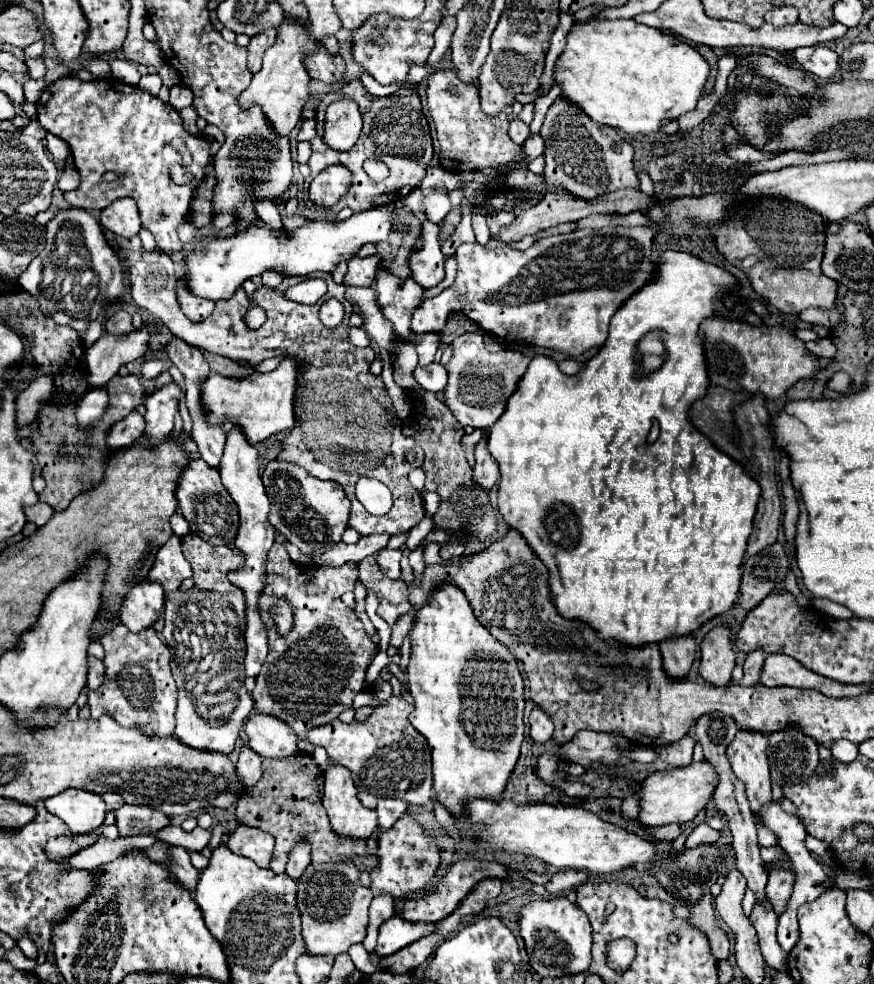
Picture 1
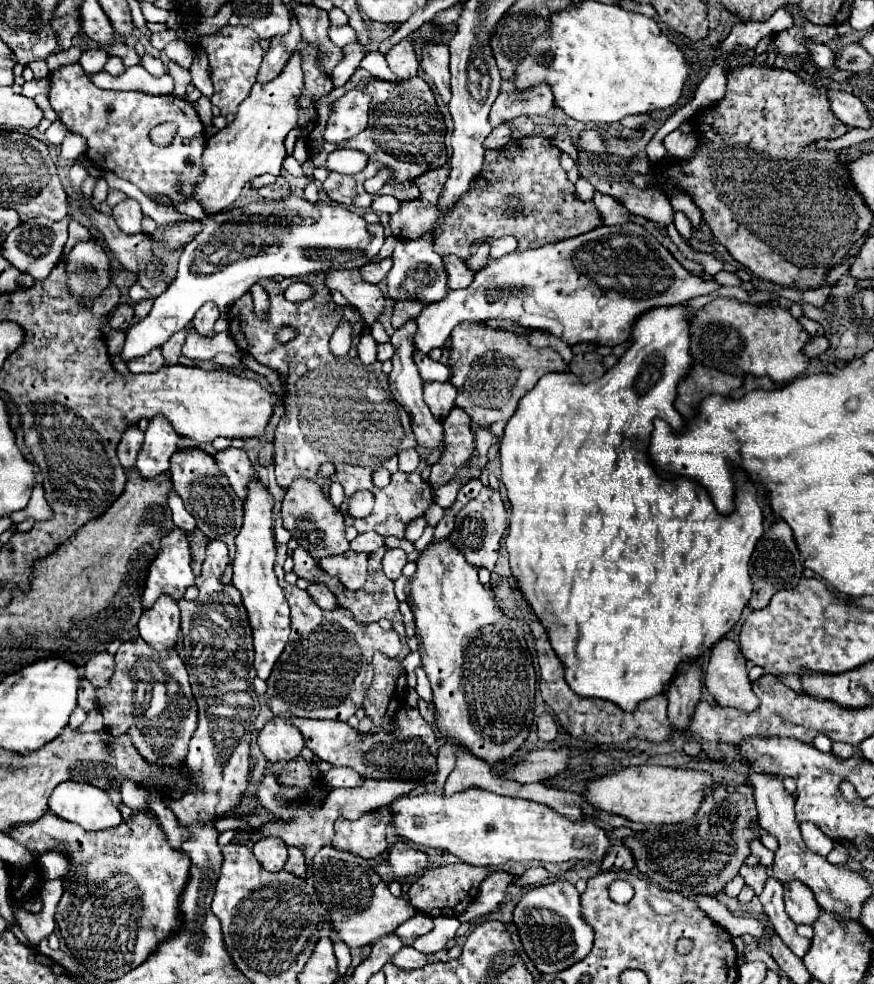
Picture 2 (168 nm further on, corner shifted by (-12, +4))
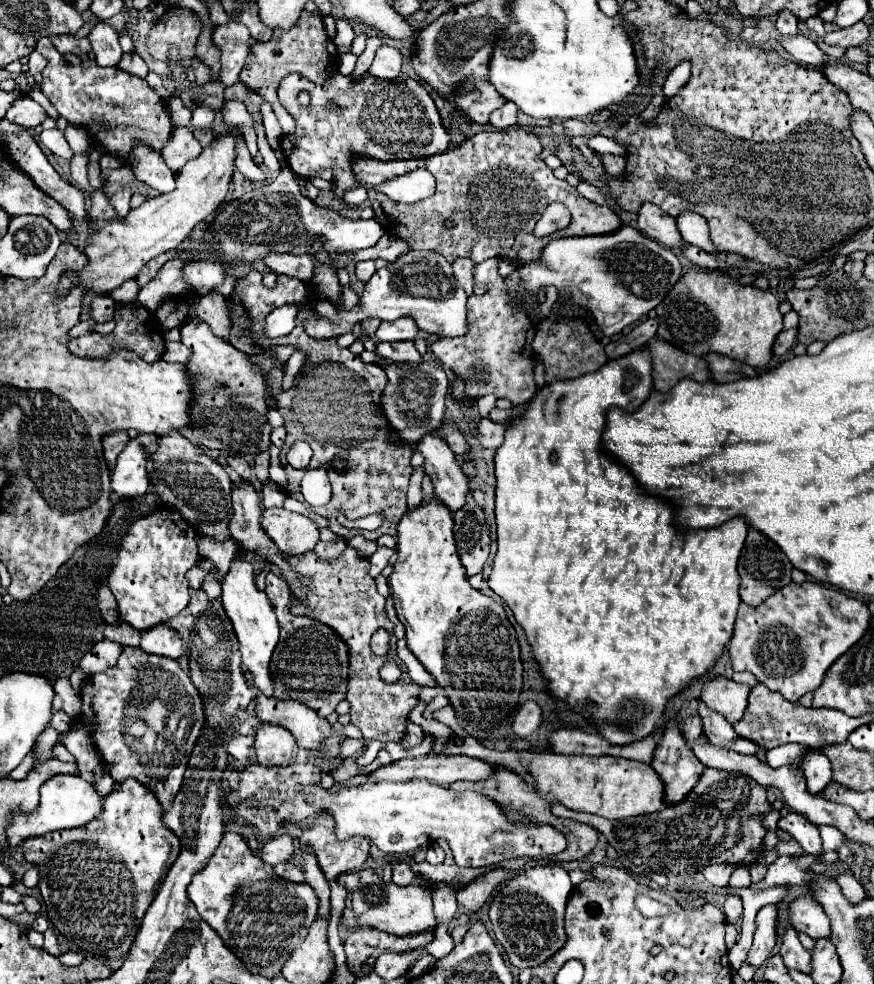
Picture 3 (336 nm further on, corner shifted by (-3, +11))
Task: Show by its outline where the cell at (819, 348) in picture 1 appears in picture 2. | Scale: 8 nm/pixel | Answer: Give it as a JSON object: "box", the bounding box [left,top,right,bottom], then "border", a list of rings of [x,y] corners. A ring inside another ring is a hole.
{"box":[804,337,830,357],"border":[[[816,337],[816,339],[810,339],[810,343],[804,347],[806,355],[808,357],[820,357],[822,353],[826,353],[830,349],[830,341],[826,337]]]}

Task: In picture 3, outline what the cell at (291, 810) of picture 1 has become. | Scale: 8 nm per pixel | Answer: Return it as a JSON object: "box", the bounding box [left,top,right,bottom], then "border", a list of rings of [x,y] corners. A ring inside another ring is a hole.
{"box":[273,864,305,882],"border":[[[277,864],[277,866],[273,866],[273,872],[275,872],[275,876],[279,876],[279,878],[283,878],[283,880],[289,880],[289,882],[305,882],[305,876],[303,872],[297,868],[297,866],[291,864]]]}

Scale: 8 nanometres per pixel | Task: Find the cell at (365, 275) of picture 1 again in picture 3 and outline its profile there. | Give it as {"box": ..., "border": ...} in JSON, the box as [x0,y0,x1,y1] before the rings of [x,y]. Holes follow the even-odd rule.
{"box":[355,260,385,282],"border":[[[365,260],[365,262],[357,262],[357,266],[355,266],[355,276],[357,276],[357,280],[367,282],[367,280],[369,280],[383,264],[385,264],[385,262],[381,262],[381,260]]]}

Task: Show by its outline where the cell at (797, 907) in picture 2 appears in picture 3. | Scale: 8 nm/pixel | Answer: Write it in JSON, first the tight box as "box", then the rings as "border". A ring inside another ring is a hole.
{"box":[791,894,831,940],"border":[[[809,894],[791,904],[791,922],[795,930],[809,934],[813,940],[829,938],[831,934],[827,914],[823,912],[821,904]]]}

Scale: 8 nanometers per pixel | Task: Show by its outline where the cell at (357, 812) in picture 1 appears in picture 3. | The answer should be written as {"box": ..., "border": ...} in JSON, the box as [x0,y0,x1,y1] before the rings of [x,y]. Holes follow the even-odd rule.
{"box":[299,816,369,882],"border":[[[317,816],[313,826],[303,830],[299,842],[311,848],[329,882],[345,872],[361,870],[369,856],[369,840],[347,840],[337,844],[337,840],[333,840],[333,820],[329,820],[329,816],[325,820]]]}

